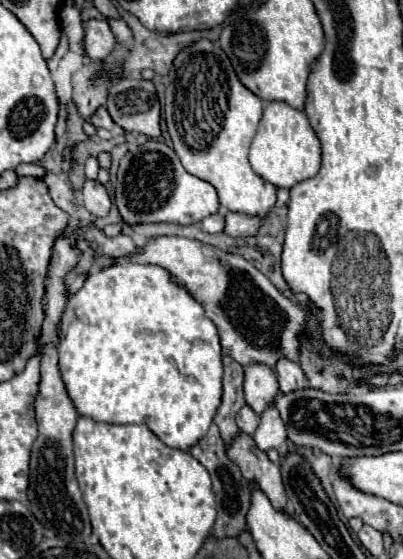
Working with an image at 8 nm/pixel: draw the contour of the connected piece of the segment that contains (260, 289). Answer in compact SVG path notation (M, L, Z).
M160 235L138 247L134 255L122 259L132 263L152 263L166 269L170 273L170 279L184 287L214 321L214 325L218 327L222 353L236 359L240 365L264 363L274 367L280 357L298 361L298 335L304 331L306 311L286 299L270 283L270 279L244 257L226 253L196 239Z

